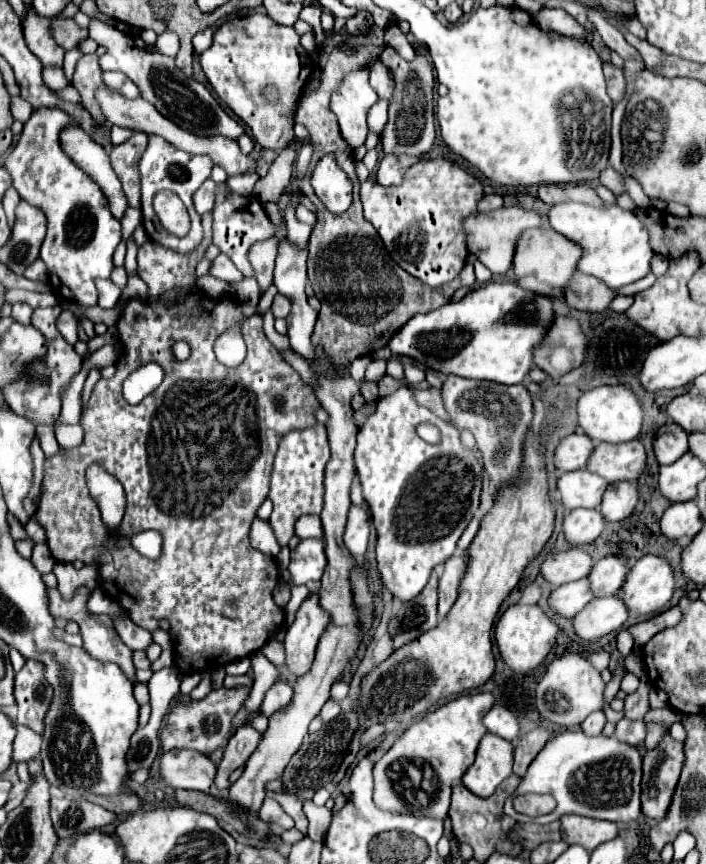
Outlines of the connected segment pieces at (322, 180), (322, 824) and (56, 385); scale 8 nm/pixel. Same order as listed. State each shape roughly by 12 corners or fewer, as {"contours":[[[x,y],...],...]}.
{"contours":[[[333,154],[315,166],[311,184],[329,212],[351,206],[351,180]],[[303,802],[309,820],[307,836],[323,844],[331,810]],[[59,306],[33,310],[45,356],[1,388],[15,414],[53,424],[83,358],[55,328]]]}

